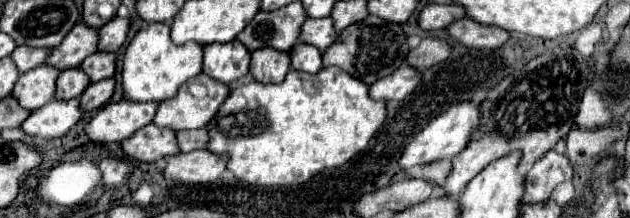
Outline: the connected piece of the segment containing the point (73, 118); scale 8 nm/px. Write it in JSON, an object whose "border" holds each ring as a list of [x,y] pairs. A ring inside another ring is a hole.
{"border":[[[80,98],[74,100],[52,100],[42,108],[34,110],[22,124],[28,136],[58,138],[64,136],[82,118]]]}

